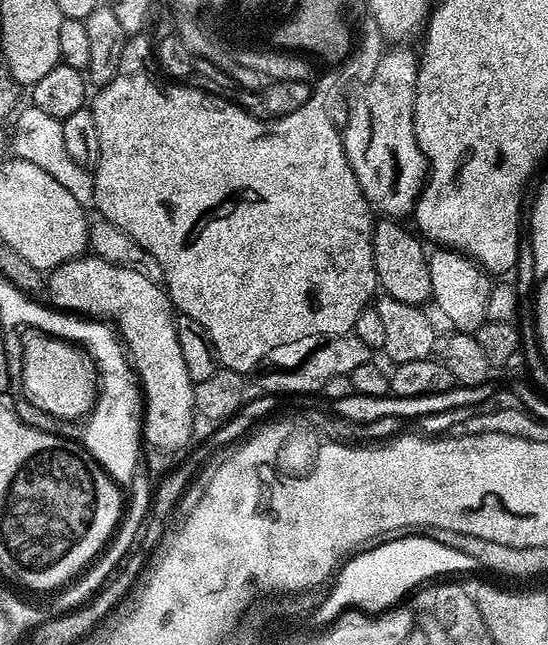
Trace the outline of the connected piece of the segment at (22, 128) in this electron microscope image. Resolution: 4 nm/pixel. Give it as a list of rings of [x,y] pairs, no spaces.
[[[24,106],[15,113],[11,121],[12,126],[12,152],[11,155],[18,160],[34,162],[34,166],[46,170],[54,182],[62,185],[78,202],[88,206],[92,204],[94,198],[94,178],[89,169],[84,168],[74,158],[70,158],[66,151],[66,141],[62,138],[62,123],[59,120],[50,118],[43,110],[38,110],[31,106]]]

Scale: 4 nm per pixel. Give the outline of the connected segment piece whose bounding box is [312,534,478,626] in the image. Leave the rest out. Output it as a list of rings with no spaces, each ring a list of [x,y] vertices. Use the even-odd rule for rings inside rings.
[[[423,534],[386,542],[382,546],[374,546],[374,550],[360,550],[349,555],[335,573],[331,581],[332,589],[329,590],[328,597],[317,606],[312,620],[316,624],[323,624],[320,626],[328,626],[348,609],[379,614],[399,605],[402,601],[400,599],[411,588],[416,588],[427,580],[448,578],[451,577],[448,576],[451,572],[472,572],[477,571],[477,568],[477,562],[470,554],[442,546],[442,542],[434,542]]]

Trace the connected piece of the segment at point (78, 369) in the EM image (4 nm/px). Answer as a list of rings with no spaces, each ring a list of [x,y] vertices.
[[[36,328],[21,333],[22,380],[37,409],[64,420],[83,419],[94,407],[98,395],[98,376],[91,359],[71,341],[58,339]]]

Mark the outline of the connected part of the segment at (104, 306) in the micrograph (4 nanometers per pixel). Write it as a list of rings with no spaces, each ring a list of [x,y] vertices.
[[[95,254],[75,256],[70,262],[59,264],[57,268],[52,269],[47,280],[48,292],[53,300],[51,303],[57,309],[69,314],[83,314],[88,318],[99,318],[101,321],[111,322],[118,329],[142,389],[144,398],[143,439],[147,443],[149,440],[154,447],[161,448],[164,452],[176,452],[179,448],[186,447],[192,440],[192,427],[195,426],[196,420],[198,421],[198,413],[192,379],[186,370],[186,362],[182,358],[182,346],[178,346],[174,309],[171,300],[168,299],[167,291],[150,278],[146,278],[146,274],[138,274],[138,270],[118,266]]]

